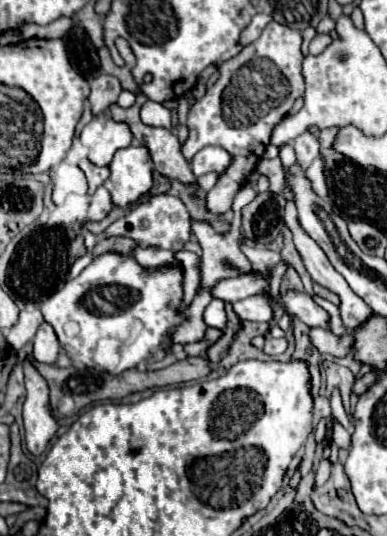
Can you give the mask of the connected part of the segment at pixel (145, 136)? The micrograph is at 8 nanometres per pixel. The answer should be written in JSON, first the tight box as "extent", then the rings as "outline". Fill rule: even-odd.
{"extent":[110,93,218,191],"outline":[[[138,93],[138,95],[136,95],[136,103],[134,103],[132,107],[122,109],[122,107],[118,107],[118,105],[112,105],[112,107],[110,107],[110,115],[112,115],[114,121],[122,121],[122,123],[130,125],[130,131],[132,131],[134,139],[140,141],[142,145],[146,145],[146,149],[150,151],[150,157],[152,157],[152,161],[154,161],[154,169],[156,169],[160,175],[164,175],[164,177],[168,177],[168,179],[174,179],[174,181],[180,181],[180,183],[198,185],[198,187],[204,189],[204,191],[206,191],[206,189],[212,189],[212,187],[216,185],[216,181],[218,181],[218,173],[208,173],[208,175],[204,175],[204,177],[194,177],[194,173],[190,171],[190,163],[188,163],[188,161],[184,159],[184,155],[180,153],[180,141],[178,141],[178,137],[174,137],[168,129],[162,129],[162,127],[148,127],[148,125],[144,125],[144,123],[140,121],[138,111],[140,111],[140,107],[142,107],[144,101],[146,101],[146,97],[144,97],[142,93]]]}

